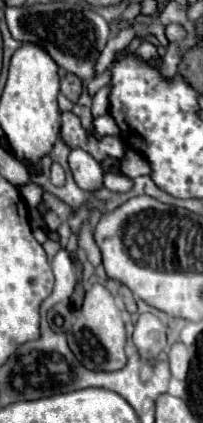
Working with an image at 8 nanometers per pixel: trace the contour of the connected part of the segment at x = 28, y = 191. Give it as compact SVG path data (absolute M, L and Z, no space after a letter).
M30 181L30 183L20 185L20 187L18 187L18 191L20 191L20 195L24 197L24 201L28 203L28 207L32 207L32 209L34 209L34 207L38 207L38 203L42 201L42 193L44 193L44 191L42 191L42 187L40 187L38 183L32 183L32 181Z

